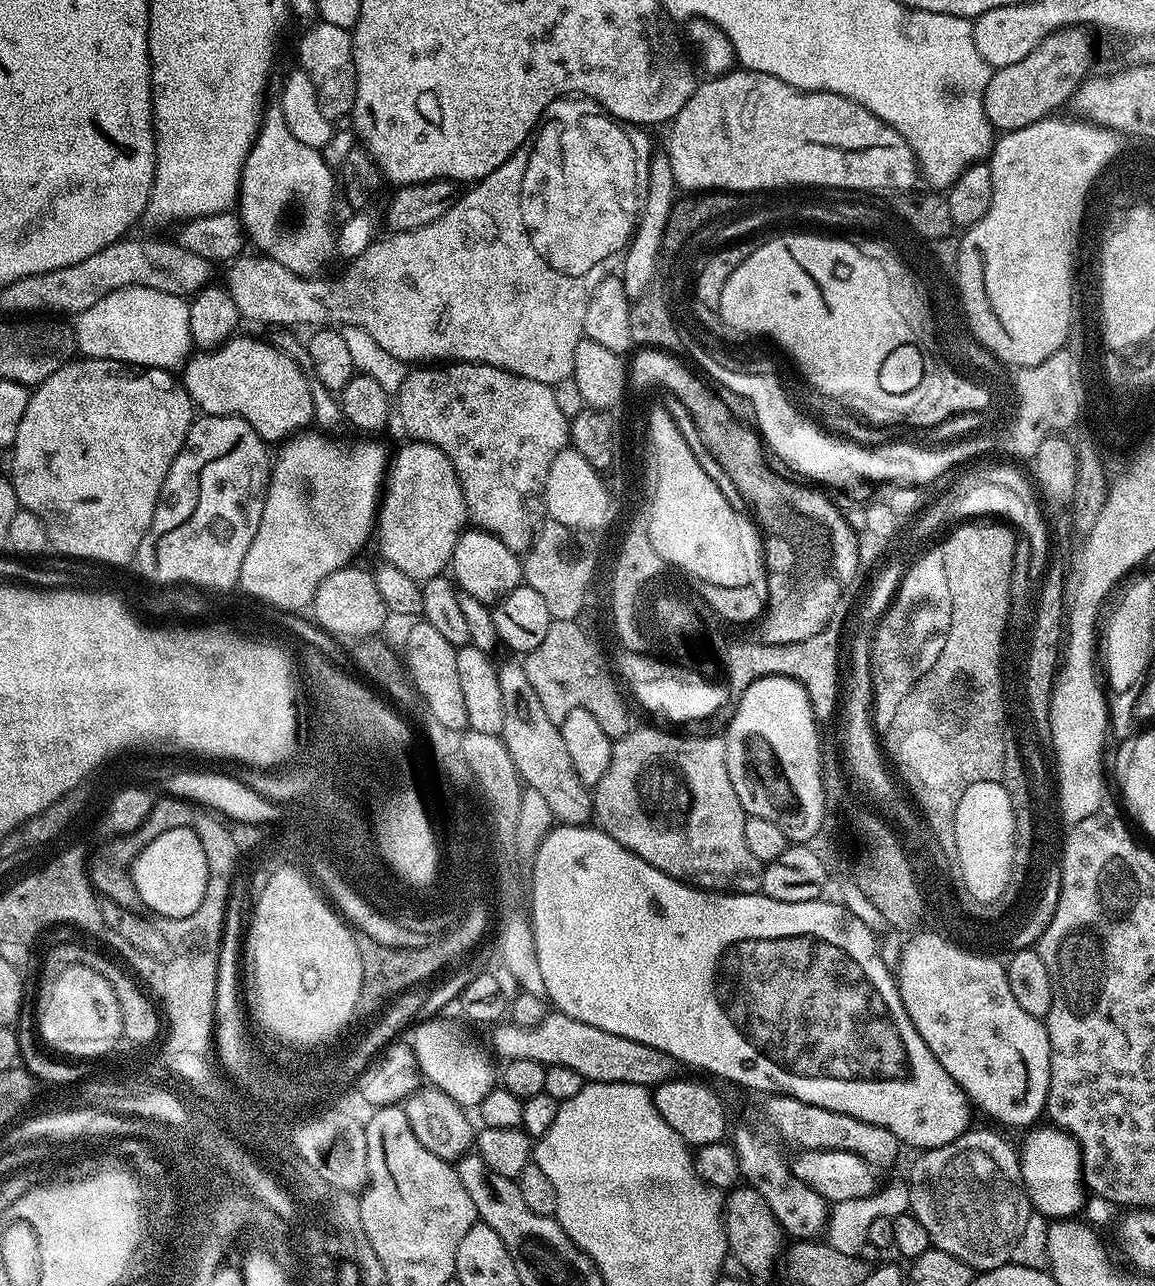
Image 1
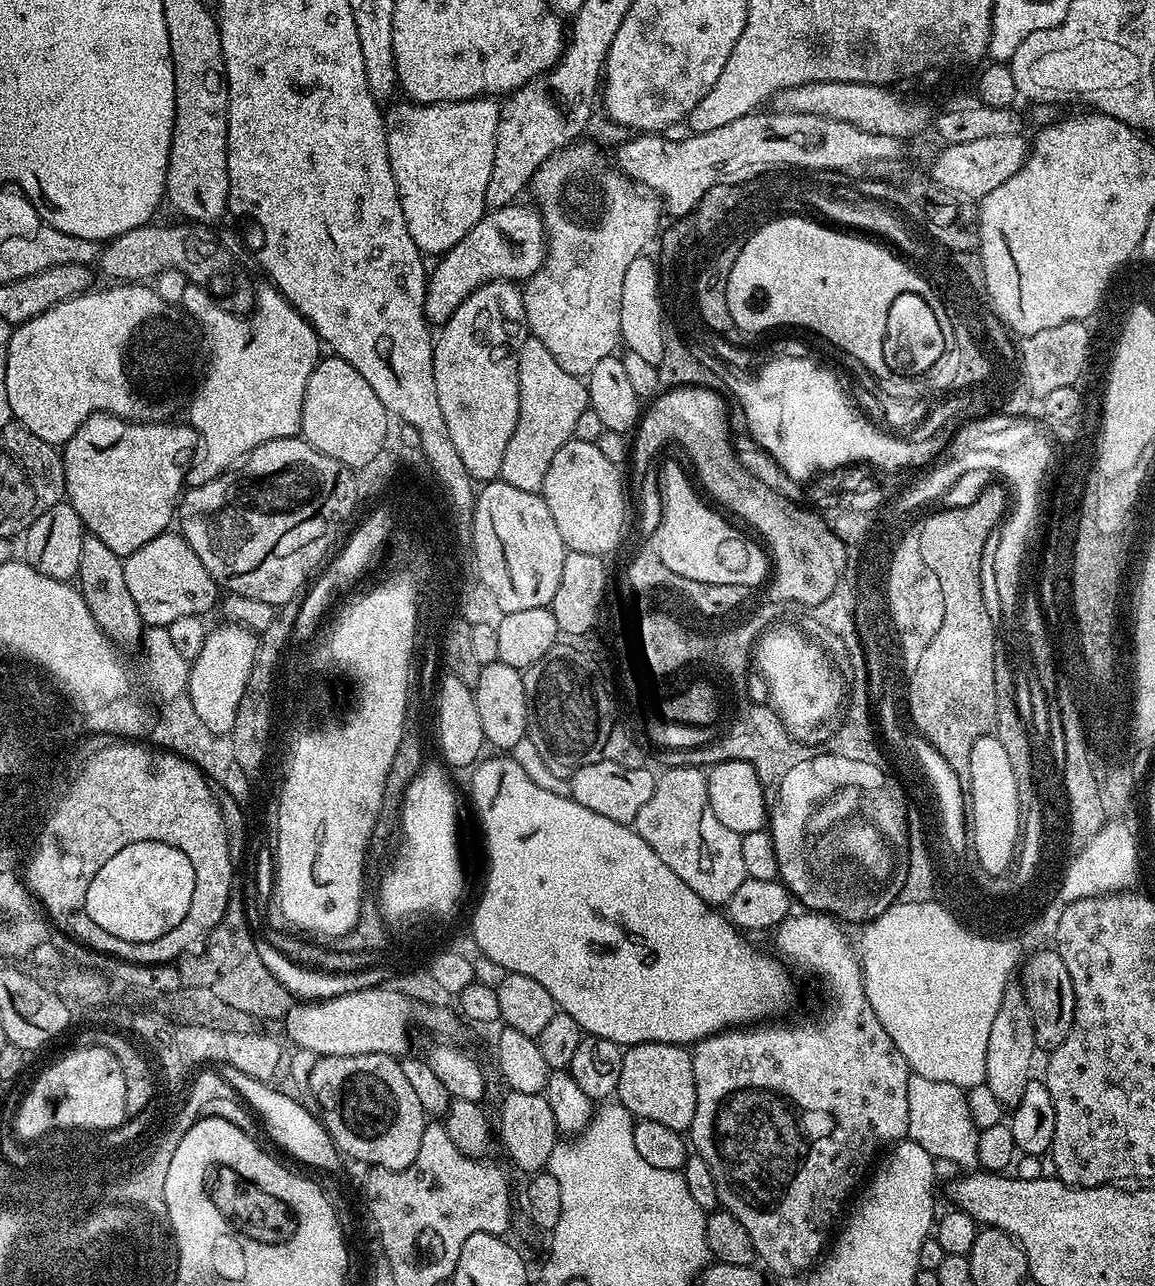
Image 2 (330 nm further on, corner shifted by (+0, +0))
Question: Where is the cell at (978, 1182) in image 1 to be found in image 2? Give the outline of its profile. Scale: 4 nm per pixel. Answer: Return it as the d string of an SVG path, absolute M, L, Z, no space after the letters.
M1009 983L1002 998L1002 1006L998 1006L998 1014L994 1014L994 1022L990 1026L990 1038L986 1042L986 1074L984 1084L988 1092L1007 1110L1015 1109L1022 1098L1022 1090L1026 1090L1028 1081L1033 1075L1032 1055L1038 1049L1034 1038L1030 1006L1026 1006L1026 998L1020 991L1019 983Z

